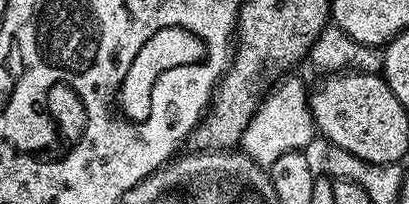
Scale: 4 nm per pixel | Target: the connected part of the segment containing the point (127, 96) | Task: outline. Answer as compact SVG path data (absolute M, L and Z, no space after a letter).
M173 23L173 25L165 25L161 29L157 29L155 33L151 33L145 43L137 49L137 53L133 55L131 63L127 65L121 81L115 85L115 91L111 95L111 101L109 101L109 113L111 113L111 119L115 115L115 121L121 119L121 121L133 121L129 115L133 117L145 117L147 113L147 93L149 93L149 85L155 77L155 73L163 67L193 67L195 65L195 57L199 55L199 51L203 51L203 65L207 65L211 53L211 47L207 41L201 41L203 43L203 49L199 47L199 43L195 39L203 39L197 31L181 25L179 23Z

